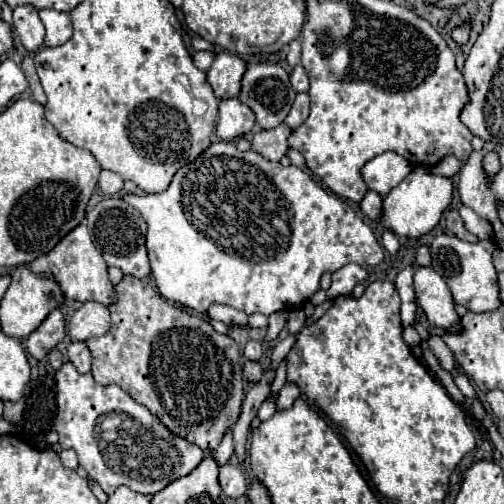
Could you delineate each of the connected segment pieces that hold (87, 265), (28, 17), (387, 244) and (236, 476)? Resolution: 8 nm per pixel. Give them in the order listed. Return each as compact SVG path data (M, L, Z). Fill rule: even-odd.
M78 224L74 230L70 230L48 254L38 256L32 264L28 264L28 268L36 276L42 276L42 278L52 276L58 282L62 294L70 300L80 300L80 302L96 300L106 306L114 302L114 286L108 282L106 262L102 260L102 254L94 246L86 224Z
M18 6L14 8L14 30L20 38L22 46L28 52L38 52L44 42L44 26L38 18L38 10L34 6Z
M384 230L384 234L382 234L382 244L384 244L384 248L386 248L390 254L396 254L398 248L400 248L398 236L396 236L394 232L390 232L390 230Z
M224 464L220 466L220 486L222 486L222 492L230 498L240 498L248 492L248 486L246 486L246 478L242 474L242 470L238 466L232 466L232 464Z

